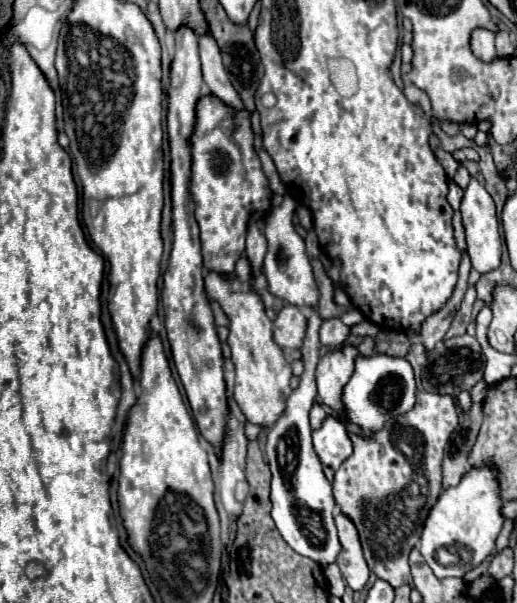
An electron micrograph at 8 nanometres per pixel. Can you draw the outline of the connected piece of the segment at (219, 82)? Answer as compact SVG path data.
M200 36L200 60L202 60L202 76L204 82L208 84L210 92L218 96L228 108L234 112L244 110L244 104L238 96L238 92L232 88L228 74L224 72L220 50L216 46L216 40L212 36Z

